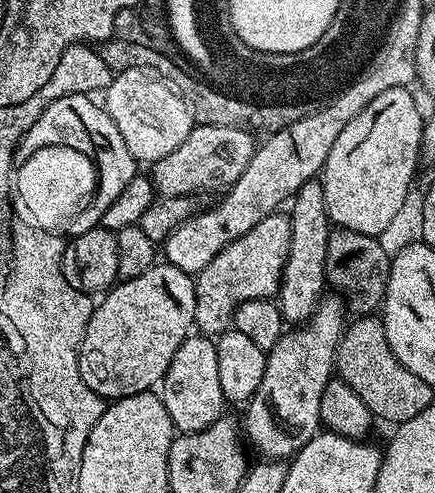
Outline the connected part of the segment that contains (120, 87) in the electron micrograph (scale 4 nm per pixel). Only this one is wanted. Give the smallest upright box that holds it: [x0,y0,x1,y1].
[105,67,193,165]

